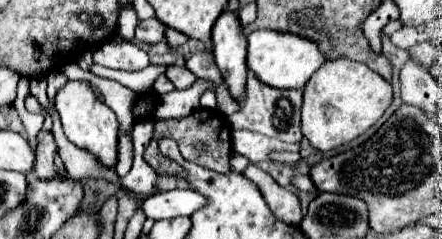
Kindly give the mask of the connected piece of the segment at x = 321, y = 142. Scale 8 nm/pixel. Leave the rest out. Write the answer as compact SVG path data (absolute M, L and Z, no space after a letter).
M349 59L325 61L303 89L301 129L311 147L319 151L337 149L363 135L391 105L391 83L367 65Z

